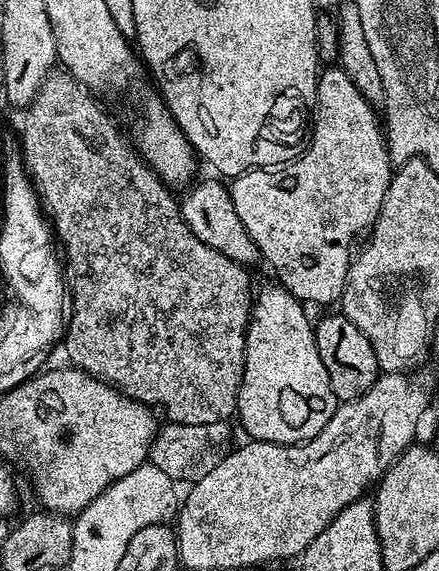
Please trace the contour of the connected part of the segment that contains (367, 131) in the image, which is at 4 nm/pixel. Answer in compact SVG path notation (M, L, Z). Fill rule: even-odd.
M339 66L325 67L316 77L310 138L314 142L312 152L308 152L300 164L284 168L284 172L252 168L235 177L230 184L234 210L238 210L242 226L258 246L263 263L268 263L276 271L275 279L291 296L308 306L332 304L335 300L337 303L343 297L348 268L354 259L352 243L359 232L367 233L378 218L394 171L377 109L363 97Z

